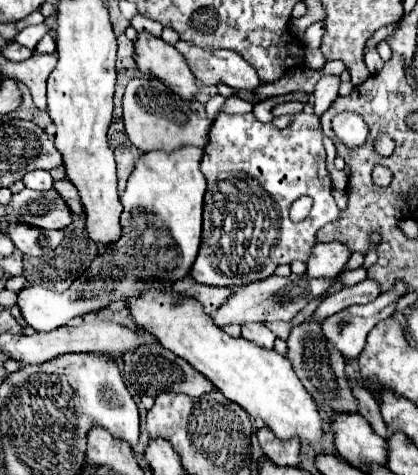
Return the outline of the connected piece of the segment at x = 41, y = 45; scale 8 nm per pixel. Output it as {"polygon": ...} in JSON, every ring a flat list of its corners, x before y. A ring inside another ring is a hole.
{"polygon":[[46,34,46,36,38,42,36,52,40,52,40,54,54,54,54,52,56,52,56,40,54,40,54,36,52,36,52,34]]}

